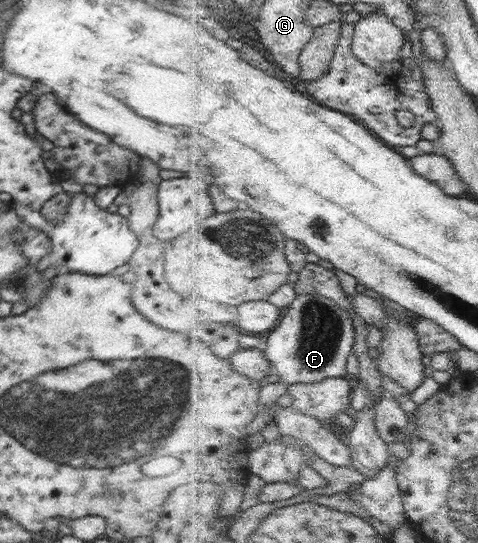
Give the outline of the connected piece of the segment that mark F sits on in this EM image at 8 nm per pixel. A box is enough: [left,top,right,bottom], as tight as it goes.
[264,294,356,386]

